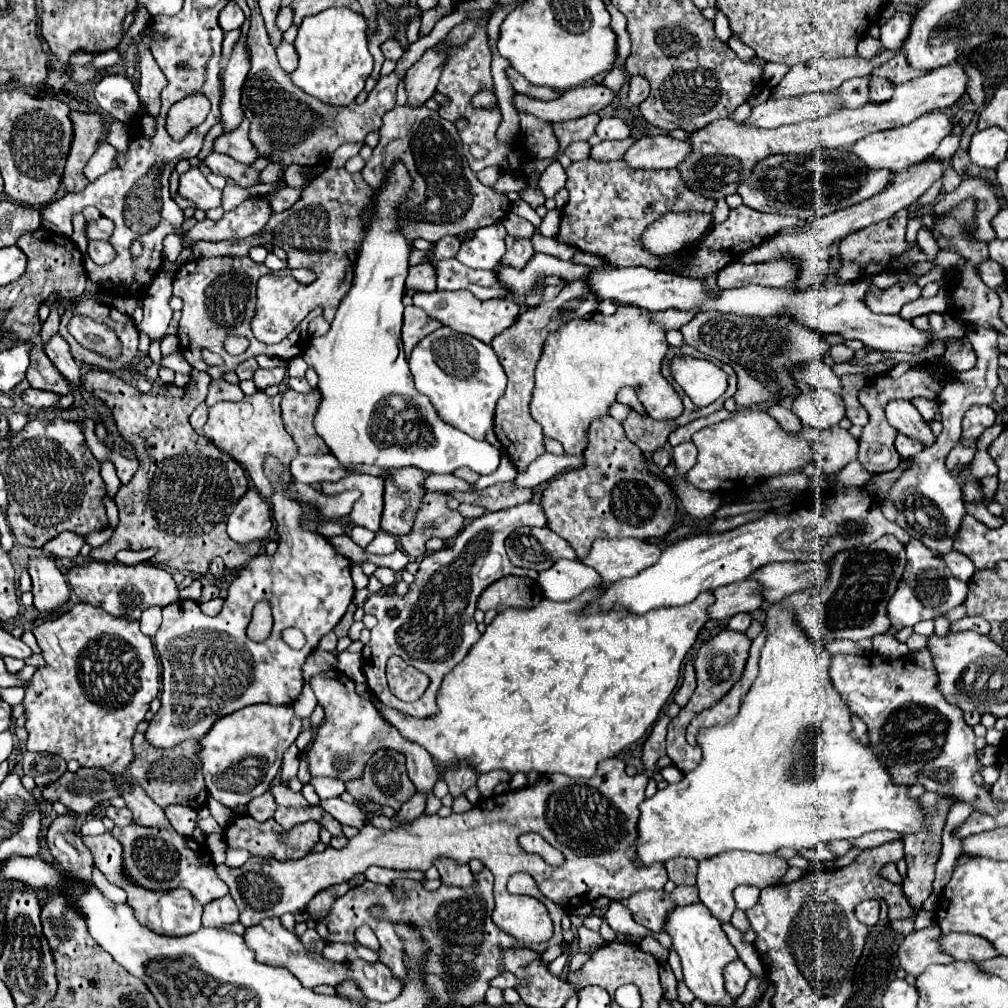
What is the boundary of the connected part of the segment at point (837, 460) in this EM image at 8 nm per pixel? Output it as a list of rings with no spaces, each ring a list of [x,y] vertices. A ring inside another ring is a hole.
[[[810,427],[802,429],[802,435],[812,447],[812,463],[818,465],[820,473],[826,477],[834,477],[842,471],[850,461],[856,459],[858,441],[842,427],[830,427],[828,431],[816,431]]]

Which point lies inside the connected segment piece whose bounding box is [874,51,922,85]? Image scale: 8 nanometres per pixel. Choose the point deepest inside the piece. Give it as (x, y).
(897, 70)

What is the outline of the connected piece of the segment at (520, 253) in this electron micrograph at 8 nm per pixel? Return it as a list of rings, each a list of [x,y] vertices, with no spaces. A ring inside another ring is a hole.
[[[506,237],[506,255],[500,263],[508,265],[508,267],[524,267],[528,263],[528,259],[534,255],[534,249],[532,249],[532,243],[530,239],[512,239],[512,237]]]

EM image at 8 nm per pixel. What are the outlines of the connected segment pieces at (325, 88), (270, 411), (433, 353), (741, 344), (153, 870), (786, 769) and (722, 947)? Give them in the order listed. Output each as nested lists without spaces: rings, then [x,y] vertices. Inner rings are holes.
[[[330,7],[302,21],[294,41],[300,63],[290,75],[292,83],[304,93],[338,107],[350,105],[364,89],[372,73],[372,55],[366,41],[366,21],[360,13],[348,7]]]
[[[258,389],[254,395],[244,395],[236,403],[230,403],[230,401],[216,403],[210,409],[208,421],[204,425],[204,435],[218,449],[222,449],[224,453],[228,453],[236,463],[240,463],[246,469],[246,473],[250,475],[250,479],[254,481],[258,493],[264,499],[270,499],[274,495],[274,491],[276,491],[274,485],[272,485],[272,481],[264,473],[264,461],[266,461],[266,457],[278,459],[278,463],[282,463],[288,469],[290,461],[298,455],[296,443],[286,433],[282,417],[280,417],[280,395],[268,397],[262,389]]]
[[[440,327],[412,349],[408,363],[416,389],[430,397],[438,415],[462,433],[468,433],[474,439],[484,439],[486,431],[494,427],[496,401],[506,389],[506,373],[494,349],[470,335],[456,333],[450,327]]]
[[[702,311],[690,323],[680,327],[680,333],[684,335],[686,345],[696,347],[704,355],[716,357],[722,363],[728,363],[736,371],[738,391],[734,393],[734,401],[740,407],[756,407],[762,403],[790,405],[794,397],[800,393],[798,381],[792,377],[792,369],[806,365],[810,361],[822,361],[824,355],[830,351],[830,345],[826,343],[826,337],[820,335],[820,331],[808,331],[808,327],[800,327],[800,323],[792,323],[792,319],[772,319],[772,323],[768,323],[766,319],[748,319],[736,315],[720,315],[718,311]]]
[[[114,827],[112,835],[124,845],[124,867],[130,879],[146,889],[168,891],[176,887],[188,889],[202,905],[228,895],[228,885],[216,875],[210,851],[194,841],[178,835],[170,827]]]
[[[772,605],[764,625],[768,627],[768,641],[762,647],[760,671],[758,671],[758,677],[752,683],[748,695],[744,695],[744,703],[740,703],[738,715],[734,719],[726,721],[726,723],[720,723],[720,725],[714,725],[714,727],[708,727],[708,729],[698,729],[696,741],[698,741],[698,747],[702,749],[700,765],[694,771],[684,773],[682,781],[666,785],[666,789],[660,789],[654,797],[650,797],[642,803],[640,821],[638,821],[638,841],[636,841],[636,847],[642,847],[642,857],[636,857],[638,863],[644,863],[644,865],[666,863],[668,859],[674,859],[678,855],[680,857],[694,857],[694,859],[700,861],[700,859],[708,859],[708,857],[714,857],[714,855],[720,855],[720,853],[726,853],[726,851],[734,851],[734,849],[752,851],[752,853],[772,853],[772,851],[782,849],[782,847],[814,849],[820,843],[828,843],[828,841],[834,841],[834,839],[852,841],[856,837],[862,837],[864,833],[878,831],[878,829],[898,831],[906,837],[910,833],[920,833],[926,827],[924,807],[920,805],[920,801],[912,799],[908,795],[908,787],[894,783],[894,779],[888,775],[888,769],[880,763],[880,759],[876,759],[874,751],[866,743],[862,743],[860,739],[850,737],[852,725],[850,725],[848,705],[842,701],[840,695],[836,695],[836,691],[830,683],[830,677],[828,677],[828,663],[830,663],[832,655],[826,649],[814,645],[808,639],[808,635],[804,635],[804,631],[796,625],[792,613],[784,611],[780,605]],[[810,727],[816,727],[816,733],[818,733],[818,737],[814,737],[814,747],[812,747],[812,737],[808,737],[808,733],[806,733]]]
[[[692,903],[684,907],[674,907],[670,915],[666,915],[664,931],[672,939],[672,949],[678,953],[682,971],[684,971],[684,983],[694,993],[696,999],[704,1001],[706,1005],[720,1005],[720,1007],[734,1007],[732,997],[724,989],[724,977],[722,969],[738,959],[736,949],[728,941],[726,933],[722,931],[720,923],[702,903]]]

